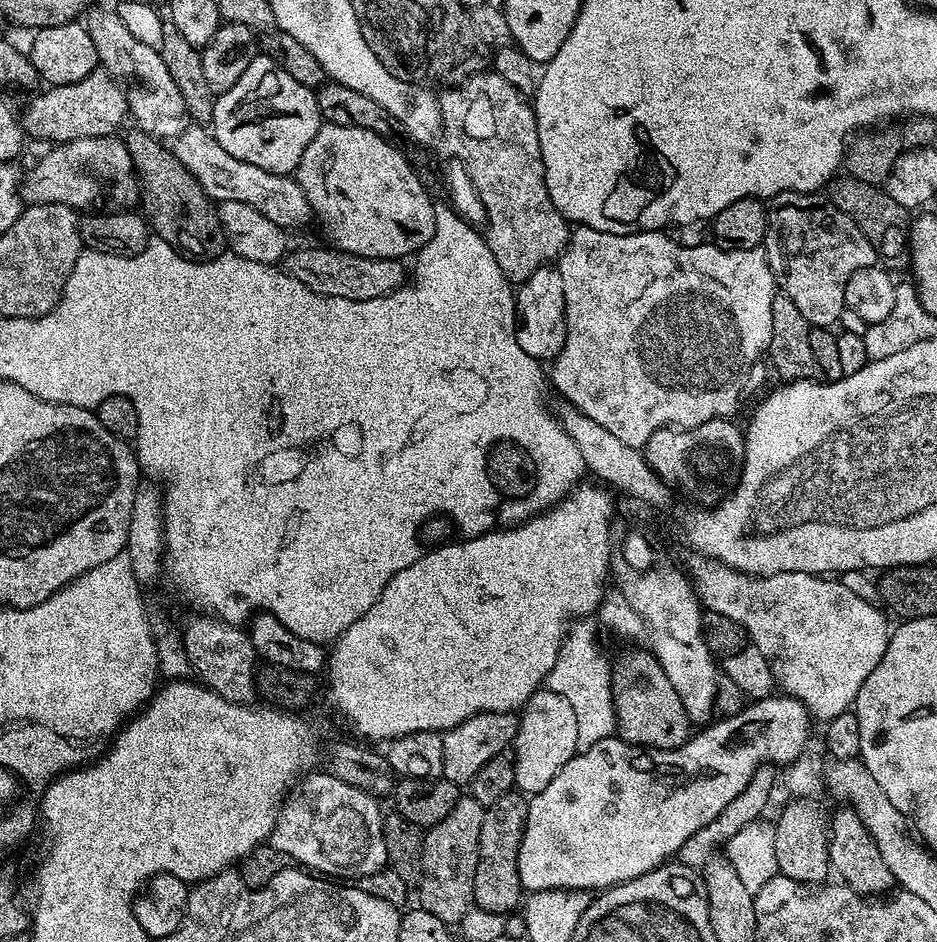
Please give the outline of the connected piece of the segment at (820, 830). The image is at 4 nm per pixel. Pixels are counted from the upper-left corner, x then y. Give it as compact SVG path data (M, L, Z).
M796 798L774 820L774 850L778 854L779 875L794 878L794 882L819 886L830 876L830 824L824 812L812 798Z

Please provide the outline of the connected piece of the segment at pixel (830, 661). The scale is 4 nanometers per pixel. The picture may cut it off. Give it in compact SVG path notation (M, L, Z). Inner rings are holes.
M700 562L696 568L696 580L694 576L694 587L696 595L703 607L710 612L718 614L726 614L726 618L730 618L734 622L741 624L747 630L750 637L750 644L756 647L765 656L766 662L772 668L775 676L775 683L783 689L789 696L793 696L795 700L801 700L804 707L808 709L813 717L818 721L829 722L836 716L849 711L855 705L858 690L862 690L862 682L866 682L866 678L870 678L870 674L874 670L874 666L878 666L878 662L882 662L882 654L886 654L886 646L888 645L888 637L890 635L889 617L883 611L879 612L874 605L868 600L863 600L858 593L852 588L847 588L844 584L839 584L836 580L823 580L823 575L813 574L811 572L783 572L782 574L770 574L769 576L753 576L746 572L740 572L737 568L731 568L719 562Z

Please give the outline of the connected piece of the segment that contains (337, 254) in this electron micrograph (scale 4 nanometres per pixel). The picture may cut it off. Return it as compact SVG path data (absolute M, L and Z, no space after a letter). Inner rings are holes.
M331 246L300 248L297 252L289 251L286 256L288 275L298 278L298 282L302 282L302 286L306 286L320 296L350 298L351 300L382 298L405 287L406 268L404 272L402 265L400 260L379 260L378 258L355 256Z

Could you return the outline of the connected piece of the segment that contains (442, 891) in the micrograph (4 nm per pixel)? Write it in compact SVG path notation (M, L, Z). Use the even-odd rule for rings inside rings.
M461 795L454 810L450 810L442 822L424 832L418 904L434 914L434 918L442 918L442 922L449 926L459 925L474 904L474 874L478 866L478 838L484 809L485 805L478 803L474 797Z

